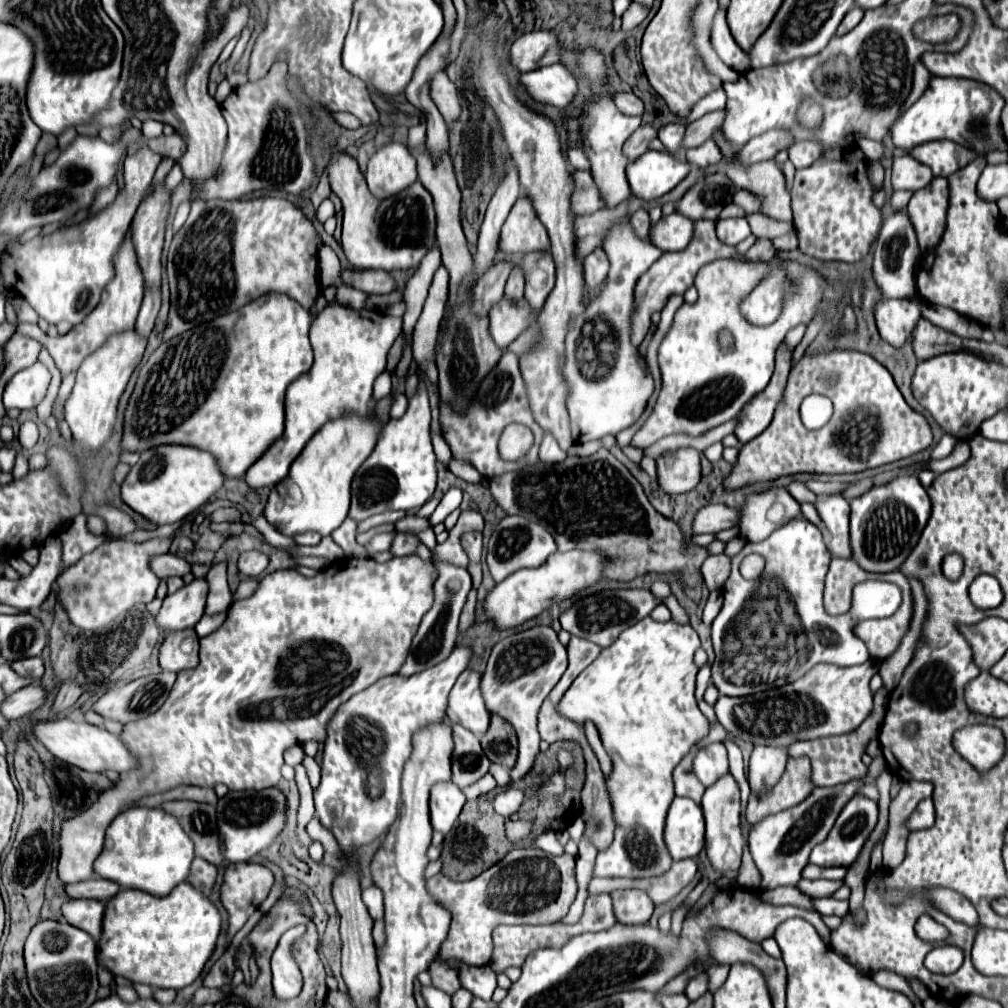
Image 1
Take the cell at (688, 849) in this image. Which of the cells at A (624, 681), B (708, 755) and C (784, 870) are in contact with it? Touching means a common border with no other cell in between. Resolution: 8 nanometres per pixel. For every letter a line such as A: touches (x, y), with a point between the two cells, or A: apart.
A: touches (663, 831)
B: apart
C: apart

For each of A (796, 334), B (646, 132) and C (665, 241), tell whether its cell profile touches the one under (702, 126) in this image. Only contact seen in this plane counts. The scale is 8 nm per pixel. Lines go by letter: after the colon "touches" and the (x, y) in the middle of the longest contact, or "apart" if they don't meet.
A: apart
B: apart
C: apart

